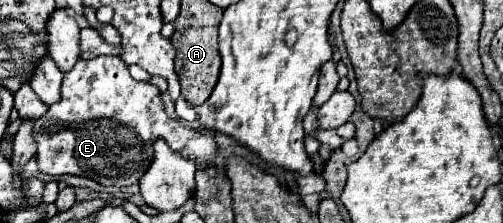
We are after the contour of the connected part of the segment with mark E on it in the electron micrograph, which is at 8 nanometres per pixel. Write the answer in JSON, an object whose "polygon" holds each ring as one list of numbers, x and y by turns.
{"polygon":[[114,55,94,57,88,61,80,59,74,65,74,69,64,75,60,103,48,107,48,113,34,123,34,141,38,145,36,163,42,173,46,175,72,173,72,175,94,179,100,185,108,185,108,187,128,187,138,183,154,159,156,139,164,139,174,153,192,159,198,169,214,167,214,159,218,155,218,145,214,135,194,131,170,119,162,107,160,91,150,83,132,79,126,63]]}

